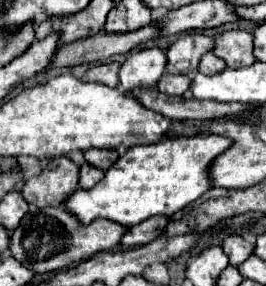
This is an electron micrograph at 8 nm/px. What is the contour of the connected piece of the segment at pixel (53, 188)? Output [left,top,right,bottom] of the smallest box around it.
[21,156,79,206]

